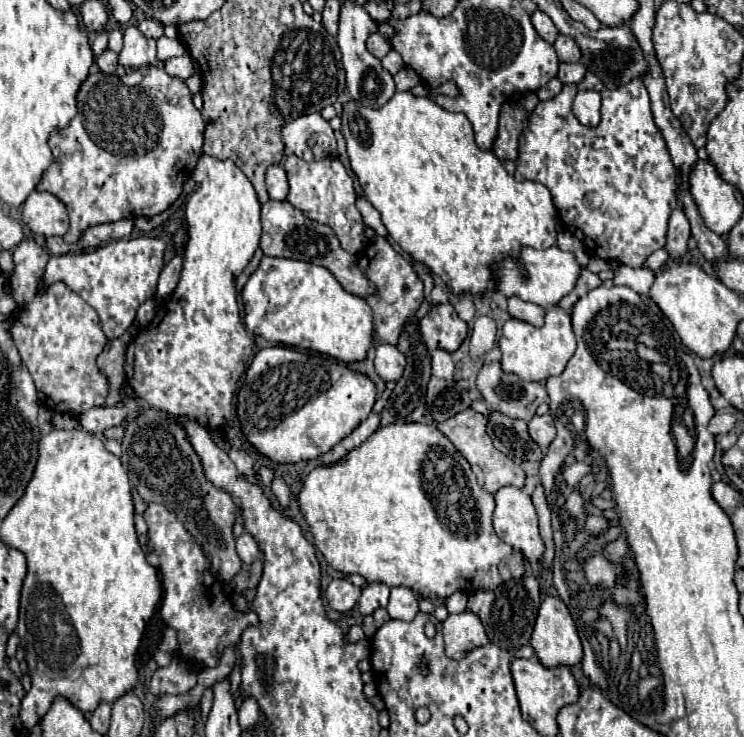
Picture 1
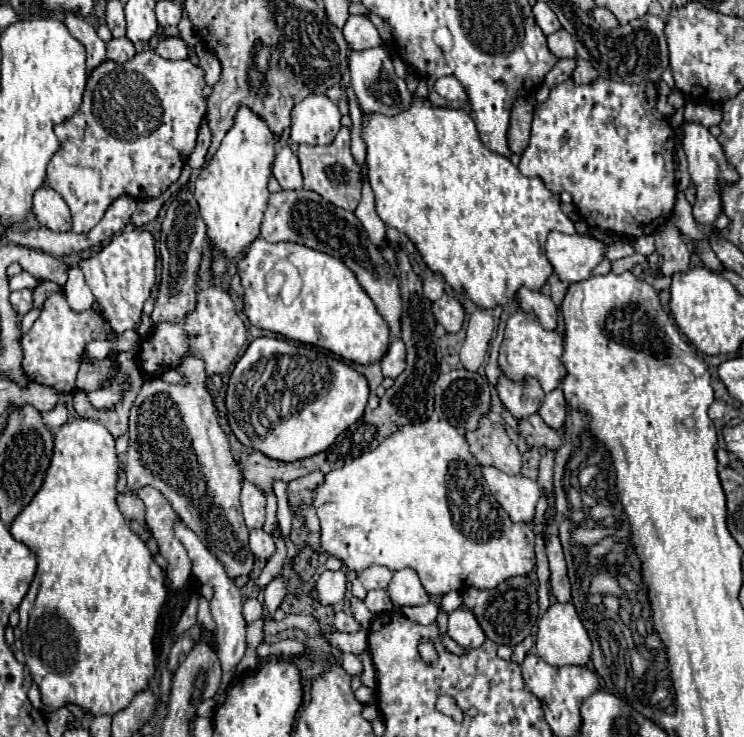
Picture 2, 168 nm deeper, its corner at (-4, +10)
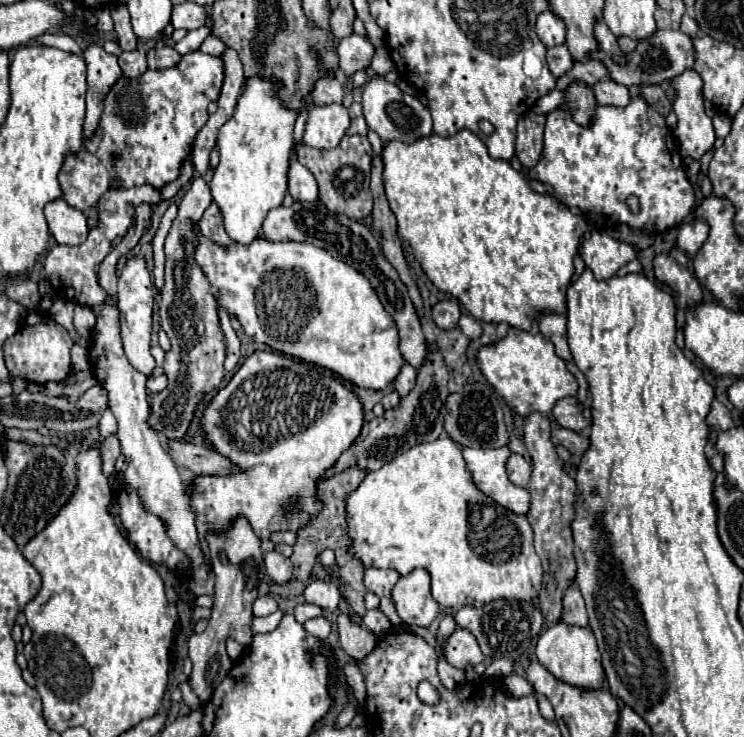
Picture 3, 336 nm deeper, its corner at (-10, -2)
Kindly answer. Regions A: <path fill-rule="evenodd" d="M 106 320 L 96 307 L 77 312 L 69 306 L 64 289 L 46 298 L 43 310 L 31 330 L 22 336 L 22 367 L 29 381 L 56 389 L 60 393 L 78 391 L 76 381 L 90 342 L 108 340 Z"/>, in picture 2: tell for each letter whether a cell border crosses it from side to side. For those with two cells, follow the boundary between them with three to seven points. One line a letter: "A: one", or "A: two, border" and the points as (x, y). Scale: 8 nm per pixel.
A: one

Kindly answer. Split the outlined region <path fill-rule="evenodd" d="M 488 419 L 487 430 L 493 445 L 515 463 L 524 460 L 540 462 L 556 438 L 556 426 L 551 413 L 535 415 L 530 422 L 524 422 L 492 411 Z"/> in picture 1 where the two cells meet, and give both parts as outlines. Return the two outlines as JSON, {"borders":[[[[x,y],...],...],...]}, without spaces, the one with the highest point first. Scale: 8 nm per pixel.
{"borders":[[[[492,411],[488,419],[487,430],[493,445],[505,456],[512,458],[515,463],[543,460],[545,451],[531,438],[528,422],[509,418],[498,411]]],[[[546,413],[541,416],[535,415],[528,422],[528,431],[531,438],[546,452],[551,442],[556,438],[556,426],[554,424],[554,418],[551,417],[551,413]]]]}

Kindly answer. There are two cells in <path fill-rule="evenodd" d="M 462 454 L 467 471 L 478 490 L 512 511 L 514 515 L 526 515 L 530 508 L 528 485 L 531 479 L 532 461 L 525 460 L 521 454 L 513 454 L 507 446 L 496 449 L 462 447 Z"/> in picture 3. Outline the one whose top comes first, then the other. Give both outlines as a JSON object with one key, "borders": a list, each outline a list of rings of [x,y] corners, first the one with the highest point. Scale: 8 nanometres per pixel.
{"borders":[[[[507,446],[496,449],[462,447],[467,471],[478,490],[514,515],[525,516],[530,508],[530,495],[528,489],[515,486],[508,478],[506,462],[511,453]]],[[[511,453],[506,462],[506,471],[509,480],[515,486],[528,489],[532,473],[532,461],[527,461],[521,454]]]]}

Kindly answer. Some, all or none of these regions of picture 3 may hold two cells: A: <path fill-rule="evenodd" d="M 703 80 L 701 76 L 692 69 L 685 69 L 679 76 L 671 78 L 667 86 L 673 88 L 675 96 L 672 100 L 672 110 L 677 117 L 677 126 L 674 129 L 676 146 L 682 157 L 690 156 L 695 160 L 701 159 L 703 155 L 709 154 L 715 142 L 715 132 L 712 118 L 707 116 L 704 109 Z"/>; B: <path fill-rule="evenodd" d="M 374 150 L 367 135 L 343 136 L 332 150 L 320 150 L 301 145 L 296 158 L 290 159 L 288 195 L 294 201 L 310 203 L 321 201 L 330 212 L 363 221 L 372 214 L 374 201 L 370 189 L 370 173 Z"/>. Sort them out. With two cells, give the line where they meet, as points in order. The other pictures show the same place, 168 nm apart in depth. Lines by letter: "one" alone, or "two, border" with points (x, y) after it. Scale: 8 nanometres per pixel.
A: one
B: two, border (296, 157), (316, 180), (318, 200)

